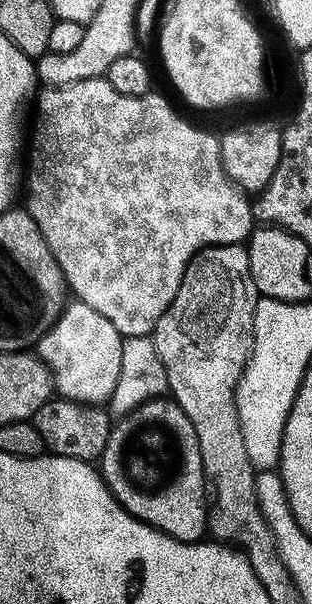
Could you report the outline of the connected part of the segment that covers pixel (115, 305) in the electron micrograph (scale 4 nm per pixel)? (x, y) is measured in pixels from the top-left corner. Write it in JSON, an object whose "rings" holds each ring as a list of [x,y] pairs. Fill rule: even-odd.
{"rings":[[[105,76],[93,77],[92,79],[80,79],[78,82],[70,82],[66,86],[58,88],[46,87],[37,94],[36,105],[38,101],[38,114],[33,114],[32,123],[34,119],[34,138],[29,138],[28,141],[28,163],[30,159],[30,174],[28,172],[24,177],[24,189],[26,185],[26,202],[24,208],[27,213],[32,215],[34,222],[40,227],[40,231],[44,235],[44,239],[48,243],[48,247],[52,251],[52,255],[56,259],[56,263],[62,269],[62,275],[66,278],[66,283],[69,292],[73,294],[77,300],[88,303],[88,307],[92,307],[92,311],[100,311],[100,315],[104,315],[104,319],[108,319],[108,323],[112,323],[112,327],[116,327],[116,331],[122,334],[123,338],[127,337],[145,337],[153,334],[156,323],[160,319],[160,315],[164,315],[164,311],[172,303],[172,299],[176,295],[176,291],[180,287],[180,279],[184,275],[184,271],[188,267],[191,259],[197,255],[202,249],[207,249],[210,245],[241,245],[249,238],[250,234],[256,228],[254,220],[254,210],[252,208],[252,201],[247,194],[243,193],[237,185],[230,182],[230,177],[224,171],[222,166],[222,156],[218,150],[218,137],[215,134],[205,133],[202,129],[197,129],[190,121],[185,121],[164,98],[161,97],[157,91],[151,91],[144,94],[142,97],[133,97],[132,95],[122,95],[107,81]],[[166,178],[170,179],[170,190],[166,193]]]}

